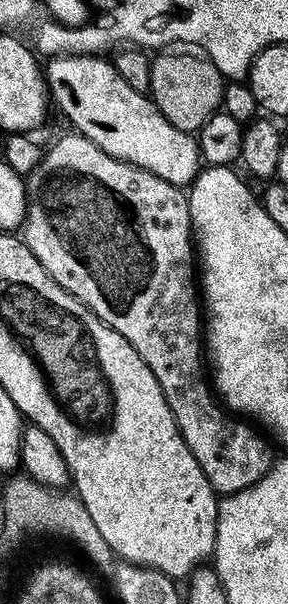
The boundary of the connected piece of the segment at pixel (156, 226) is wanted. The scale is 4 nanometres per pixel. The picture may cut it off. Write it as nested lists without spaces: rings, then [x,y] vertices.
[[[69,133],[64,135],[51,150],[47,149],[43,153],[42,162],[25,179],[29,198],[24,223],[24,231],[26,230],[24,241],[27,248],[34,253],[36,260],[40,260],[40,264],[50,273],[52,280],[56,280],[56,284],[60,284],[60,288],[64,288],[72,296],[79,298],[95,316],[104,320],[104,324],[108,324],[113,330],[120,332],[120,336],[124,336],[124,340],[128,340],[128,344],[132,344],[132,348],[136,348],[136,352],[140,352],[144,364],[148,364],[148,368],[152,368],[152,372],[160,384],[160,388],[168,400],[168,408],[172,408],[172,416],[180,428],[183,440],[188,444],[192,456],[196,456],[196,464],[200,464],[200,468],[204,472],[204,476],[208,476],[212,488],[219,495],[225,496],[235,494],[256,484],[270,470],[272,465],[270,450],[266,447],[265,440],[253,430],[255,427],[249,421],[223,409],[208,381],[208,370],[204,365],[204,314],[200,309],[200,290],[196,285],[196,242],[192,237],[190,200],[187,191],[183,187],[168,184],[168,180],[160,180],[160,176],[139,166],[133,166],[131,162],[121,162],[118,158],[113,158],[108,152],[104,152],[92,140],[88,140],[80,133]]]

